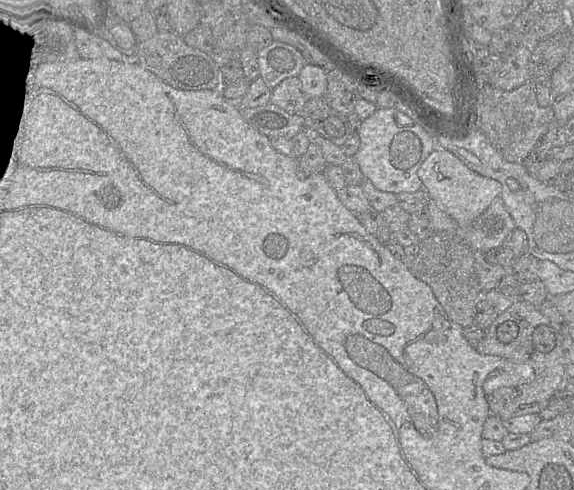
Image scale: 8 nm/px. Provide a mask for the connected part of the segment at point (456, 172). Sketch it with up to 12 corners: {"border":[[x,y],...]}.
{"border":[[435,148],[417,171],[429,200],[460,227],[500,182]]}

